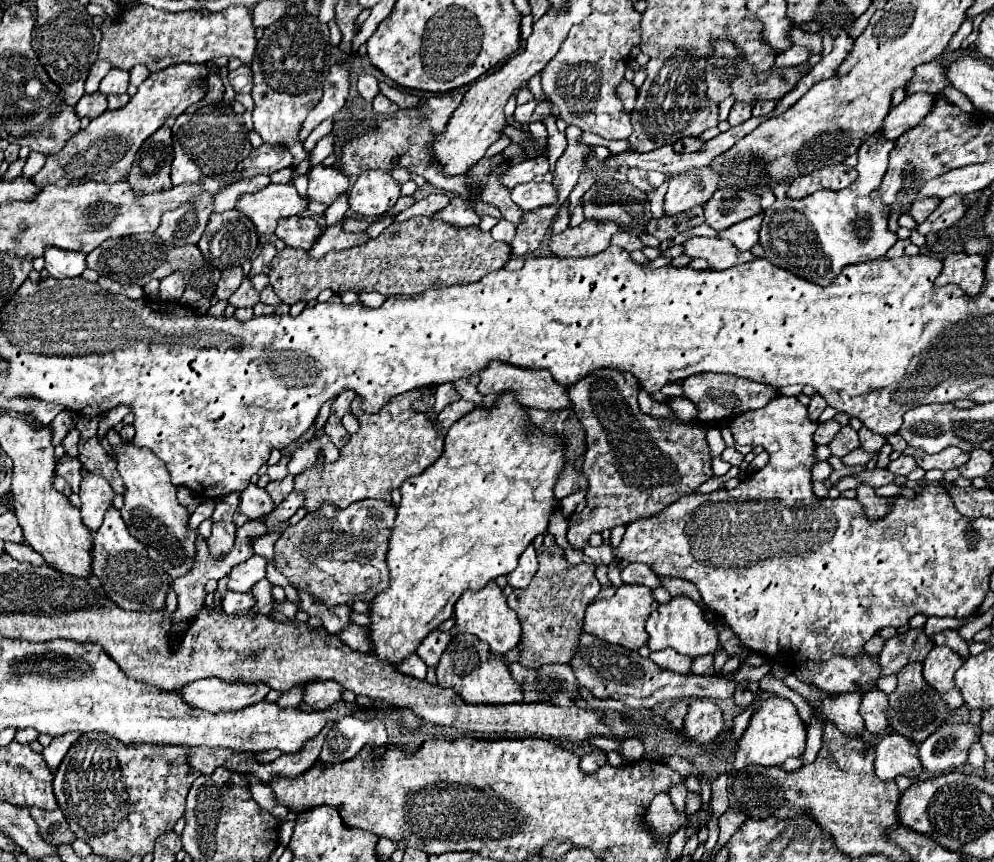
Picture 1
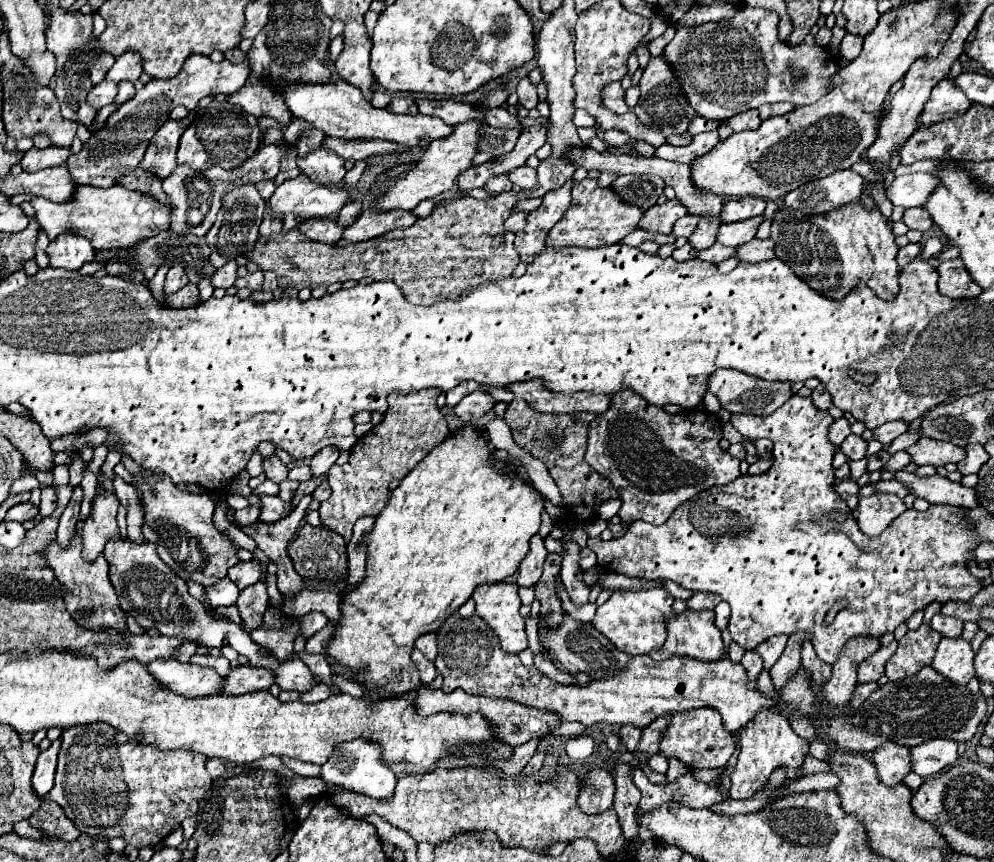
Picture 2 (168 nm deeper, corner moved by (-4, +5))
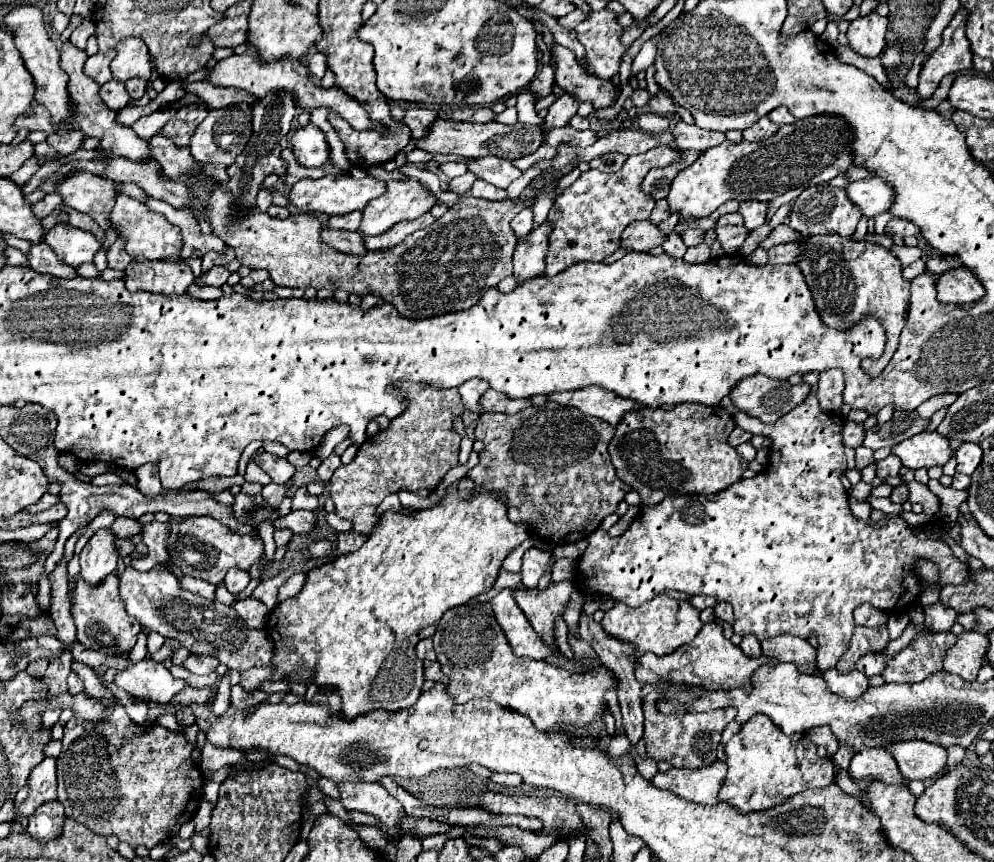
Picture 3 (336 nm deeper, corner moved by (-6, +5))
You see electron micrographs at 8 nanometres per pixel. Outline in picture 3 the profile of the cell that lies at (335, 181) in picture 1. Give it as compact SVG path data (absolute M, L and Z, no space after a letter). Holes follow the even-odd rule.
M314 124L296 128L292 136L292 152L298 164L306 168L320 168L330 162L330 146L324 138L324 132Z

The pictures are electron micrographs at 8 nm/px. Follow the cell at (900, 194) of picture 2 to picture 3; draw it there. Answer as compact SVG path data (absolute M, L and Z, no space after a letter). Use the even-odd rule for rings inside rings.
M866 178L856 180L846 186L846 192L854 204L862 208L868 218L874 218L880 212L888 212L894 202L894 186L884 178Z

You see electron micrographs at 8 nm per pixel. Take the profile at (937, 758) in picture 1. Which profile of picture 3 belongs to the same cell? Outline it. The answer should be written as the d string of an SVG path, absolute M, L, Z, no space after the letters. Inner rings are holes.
M906 740L888 746L892 756L898 762L898 768L908 780L930 780L946 768L948 752L946 748L924 742L924 740Z

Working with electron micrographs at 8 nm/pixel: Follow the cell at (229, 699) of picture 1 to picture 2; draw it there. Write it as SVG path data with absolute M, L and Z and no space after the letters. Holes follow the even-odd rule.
M174 658L154 660L148 664L148 672L152 678L172 692L180 692L182 696L212 696L218 694L222 678L212 668L202 668L196 664L180 664Z

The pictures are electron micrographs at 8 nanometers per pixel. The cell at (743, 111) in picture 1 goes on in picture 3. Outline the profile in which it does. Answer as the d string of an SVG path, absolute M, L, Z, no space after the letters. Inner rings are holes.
M762 116L762 118L756 120L750 128L742 130L742 136L744 136L744 140L754 142L754 140L762 140L762 138L766 138L766 136L772 136L776 130L778 130L778 126L776 126L774 122L770 122L766 116Z

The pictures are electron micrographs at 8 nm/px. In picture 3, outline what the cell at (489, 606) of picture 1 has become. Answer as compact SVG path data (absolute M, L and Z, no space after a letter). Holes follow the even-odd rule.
M502 590L500 594L496 594L490 600L490 606L516 656L528 656L534 660L544 660L546 656L550 656L550 648L542 644L540 636L534 632L534 628L530 628L524 612L514 602L512 590Z

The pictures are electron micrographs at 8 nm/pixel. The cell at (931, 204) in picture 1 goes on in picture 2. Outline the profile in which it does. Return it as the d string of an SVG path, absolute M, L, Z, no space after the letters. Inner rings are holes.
M922 206L904 210L902 222L904 222L910 230L920 230L920 232L924 232L924 230L928 230L928 228L932 226L932 220L930 220L928 212L926 212Z

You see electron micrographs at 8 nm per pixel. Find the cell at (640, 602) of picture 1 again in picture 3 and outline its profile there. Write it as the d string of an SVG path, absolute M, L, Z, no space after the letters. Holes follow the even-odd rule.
M658 594L656 598L644 602L642 606L630 608L622 602L616 602L602 618L602 628L606 634L632 644L634 646L634 658L638 660L646 652L654 652L656 656L666 656L674 652L678 646L690 642L702 628L702 622L698 618L698 610L688 600L674 600L666 594Z

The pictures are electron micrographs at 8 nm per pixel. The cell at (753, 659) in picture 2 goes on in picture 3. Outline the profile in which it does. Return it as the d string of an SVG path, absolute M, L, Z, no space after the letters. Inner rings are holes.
M754 636L742 638L740 648L742 648L742 652L746 652L748 658L760 658L762 656L762 646L760 646L760 642Z

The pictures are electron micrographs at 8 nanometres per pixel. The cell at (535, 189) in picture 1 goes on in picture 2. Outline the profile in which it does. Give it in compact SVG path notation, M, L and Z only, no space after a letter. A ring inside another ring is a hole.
M520 166L520 168L514 168L512 172L508 172L508 180L512 180L512 184L520 186L520 188L534 188L536 186L536 170L530 168L530 166Z

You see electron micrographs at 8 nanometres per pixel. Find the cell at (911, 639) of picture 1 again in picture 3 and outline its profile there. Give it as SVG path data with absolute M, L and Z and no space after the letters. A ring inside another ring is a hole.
M952 632L918 634L882 672L886 682L922 682L928 674L942 670L942 656L952 648L956 636Z

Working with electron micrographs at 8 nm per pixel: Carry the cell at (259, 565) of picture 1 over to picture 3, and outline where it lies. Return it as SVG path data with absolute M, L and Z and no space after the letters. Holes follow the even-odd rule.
M232 568L224 578L224 586L232 594L240 594L248 586L248 582L250 582L250 574L246 570L240 570L240 568Z

